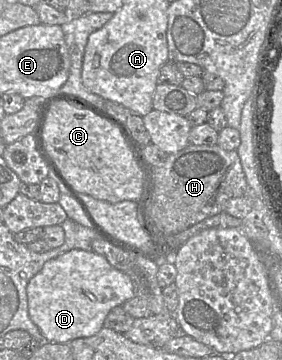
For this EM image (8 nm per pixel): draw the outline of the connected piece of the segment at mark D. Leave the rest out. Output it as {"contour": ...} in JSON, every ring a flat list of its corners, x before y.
{"contour":[[80,249,48,260,29,280,26,293,29,317,45,341,66,344,97,334,111,309,135,297,127,274,114,268,104,256]]}

